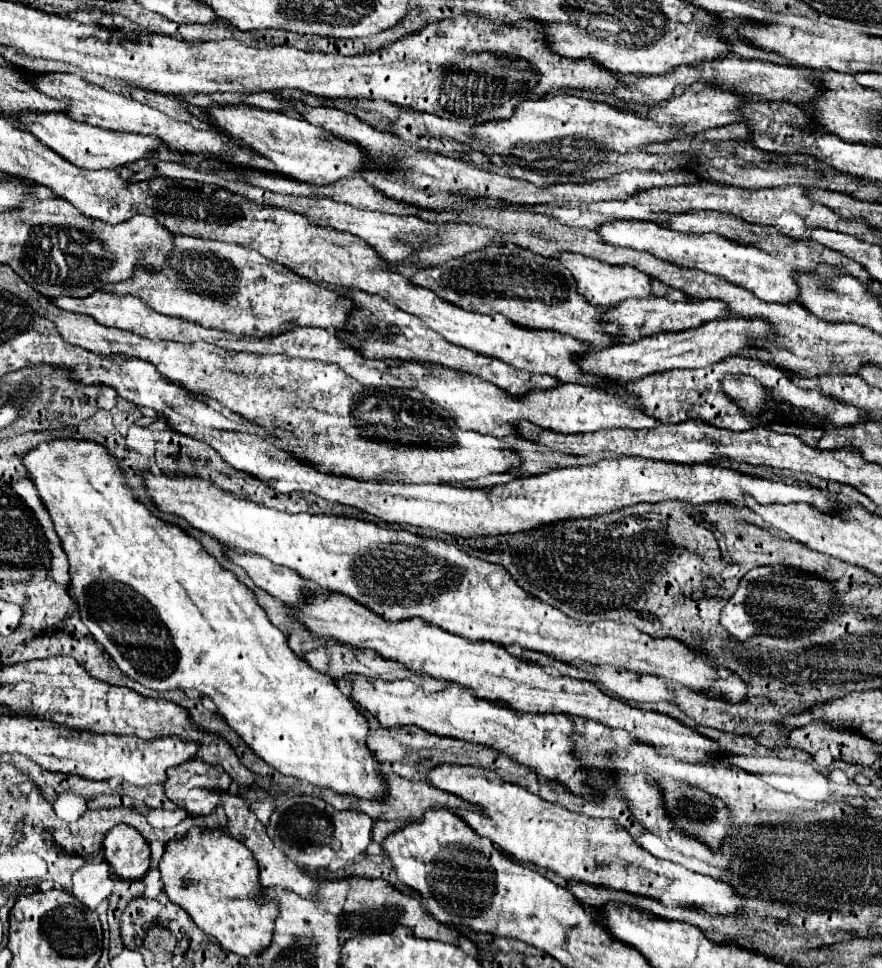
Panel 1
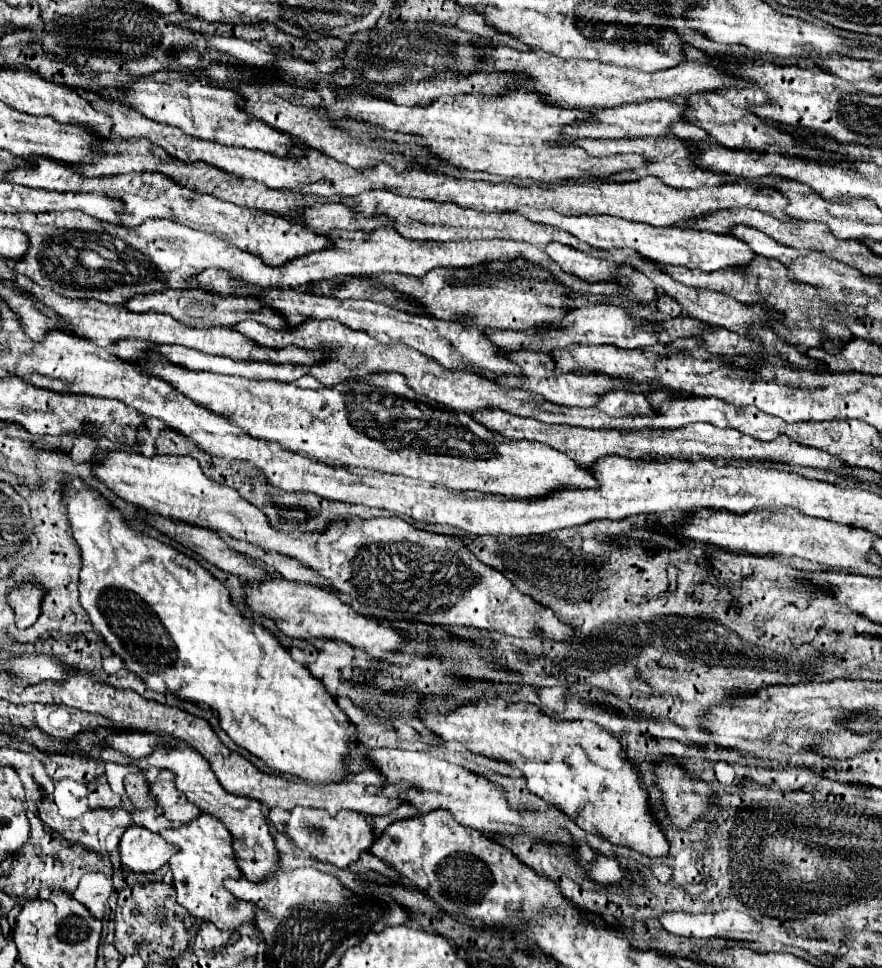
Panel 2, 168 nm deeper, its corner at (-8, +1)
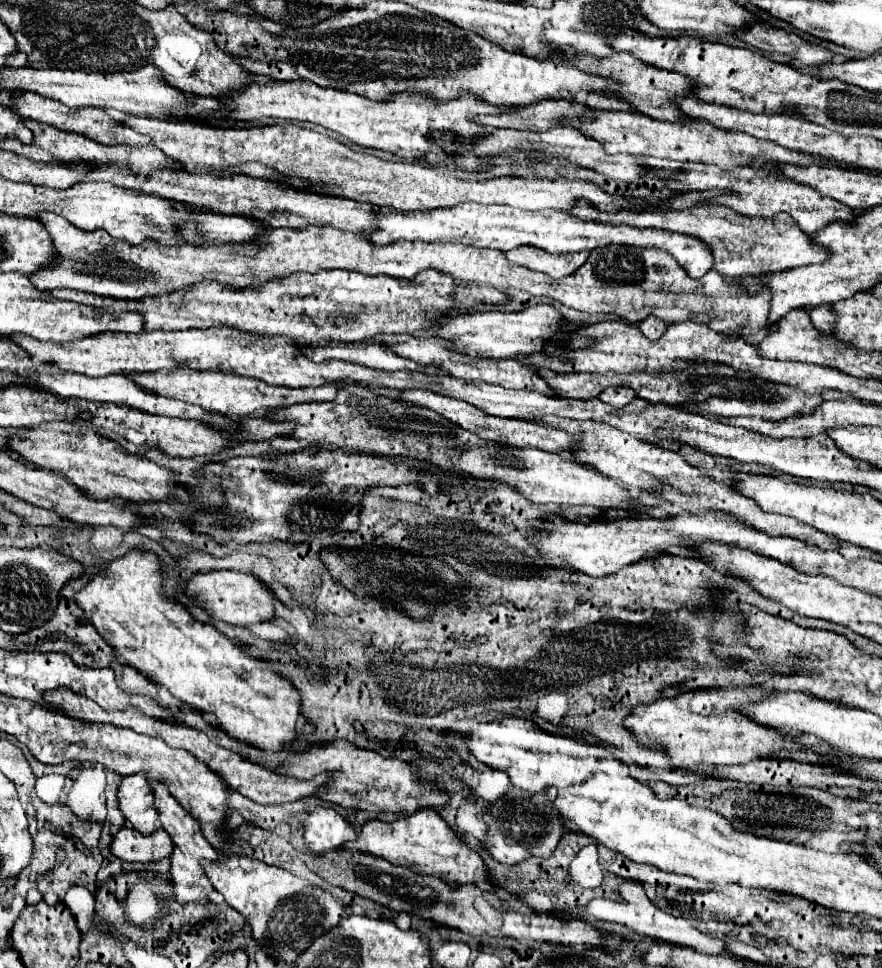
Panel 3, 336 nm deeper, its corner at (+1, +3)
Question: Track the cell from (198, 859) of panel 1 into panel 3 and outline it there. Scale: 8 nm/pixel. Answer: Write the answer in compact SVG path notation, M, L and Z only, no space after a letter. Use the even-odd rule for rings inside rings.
M153 785L153 793L155 793L155 805L159 807L159 821L161 827L169 833L171 841L173 841L173 853L171 853L171 881L173 881L173 893L175 899L183 905L187 903L209 903L211 895L215 893L215 887L209 883L209 879L205 877L205 869L201 865L203 859L207 861L219 861L219 853L213 851L213 847L205 841L203 831L199 821L189 815L175 799L173 795L169 795L167 787Z

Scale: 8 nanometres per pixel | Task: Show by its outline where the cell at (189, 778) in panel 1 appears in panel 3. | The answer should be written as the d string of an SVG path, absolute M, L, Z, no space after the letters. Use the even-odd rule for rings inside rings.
M143 773L123 777L119 787L119 807L127 823L139 833L151 835L157 829L159 811L153 805L151 783Z

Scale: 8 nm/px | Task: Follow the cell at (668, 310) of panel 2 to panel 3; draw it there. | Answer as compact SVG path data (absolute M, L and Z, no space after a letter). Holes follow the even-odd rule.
M647 317L645 321L639 323L639 327L641 327L641 331L645 333L647 339L649 339L649 337L651 337L651 339L659 339L659 337L665 333L667 323L661 321L659 317Z

